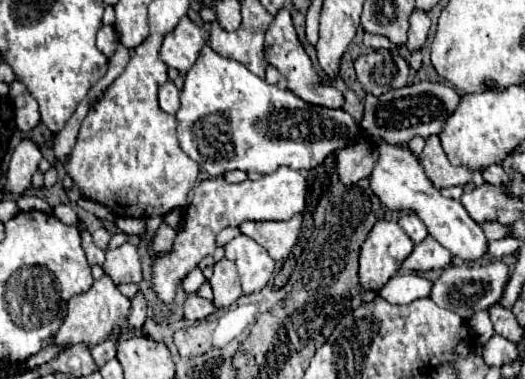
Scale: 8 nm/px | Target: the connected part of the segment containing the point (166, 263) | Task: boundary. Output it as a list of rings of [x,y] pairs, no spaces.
[[[278,167],[274,173],[260,177],[258,181],[242,181],[230,185],[224,177],[204,179],[194,189],[192,203],[186,209],[186,225],[176,233],[170,253],[160,253],[152,257],[152,289],[158,299],[166,305],[172,303],[178,285],[184,277],[198,267],[198,263],[214,253],[216,235],[226,227],[236,227],[242,221],[286,221],[296,213],[302,213],[306,205],[306,177],[300,171]]]

